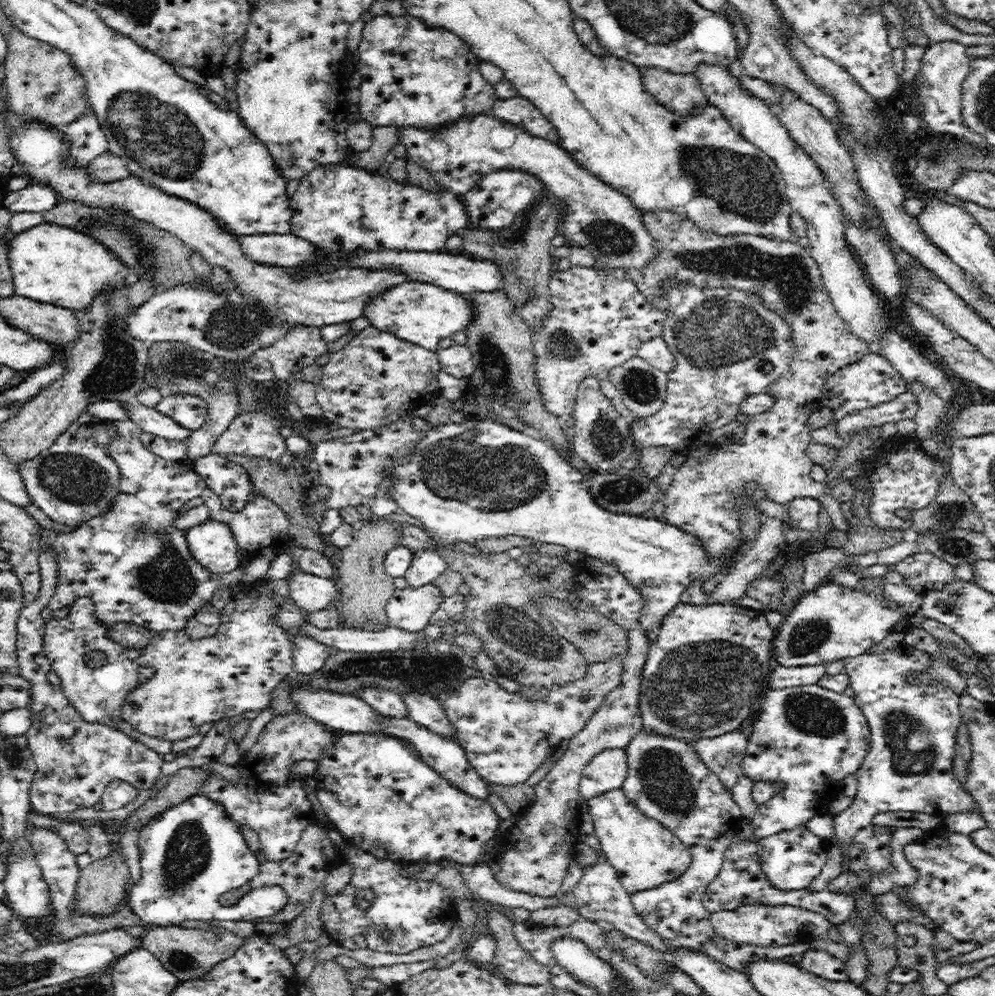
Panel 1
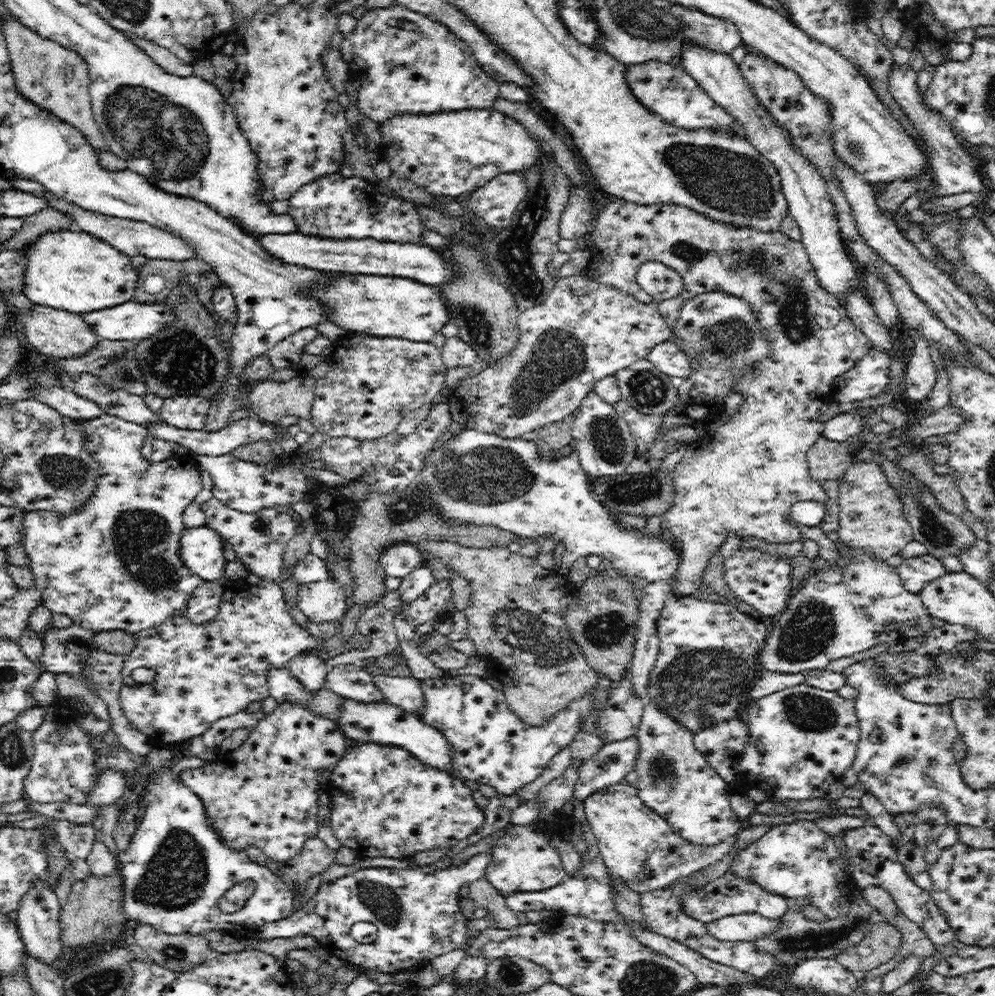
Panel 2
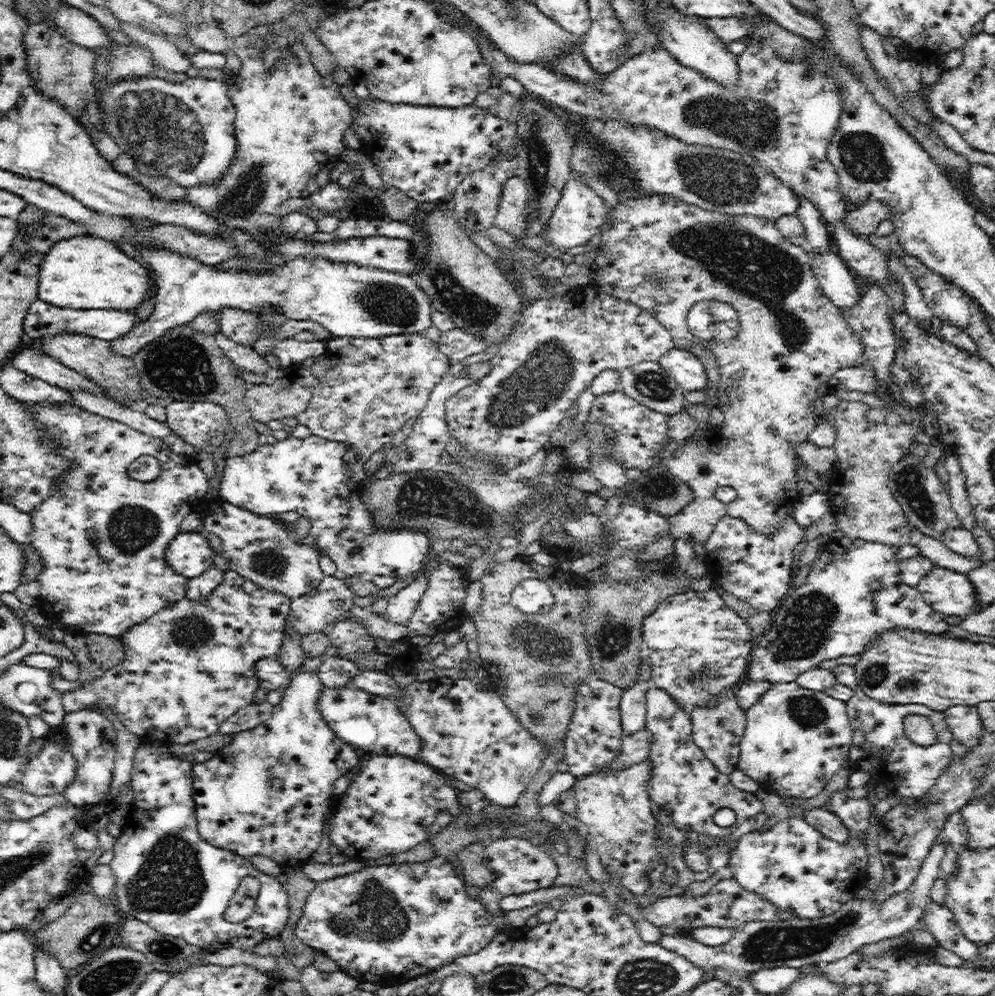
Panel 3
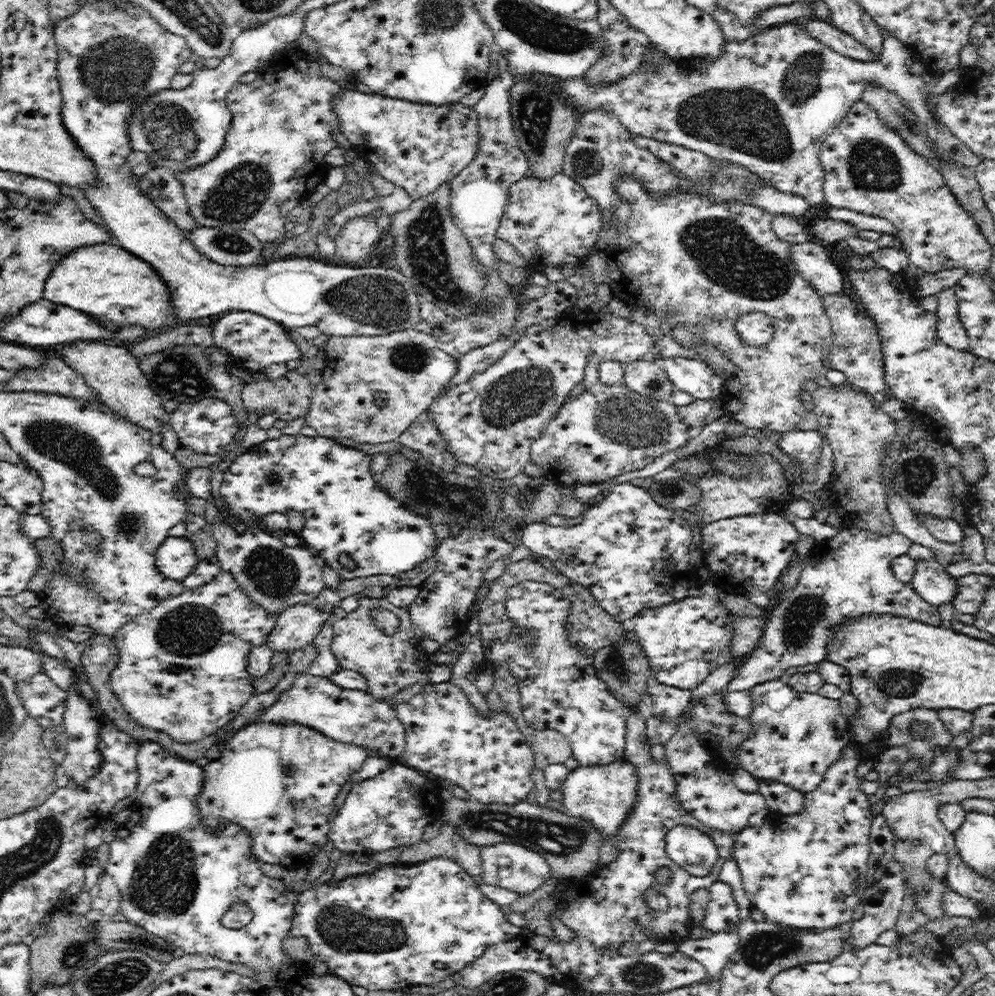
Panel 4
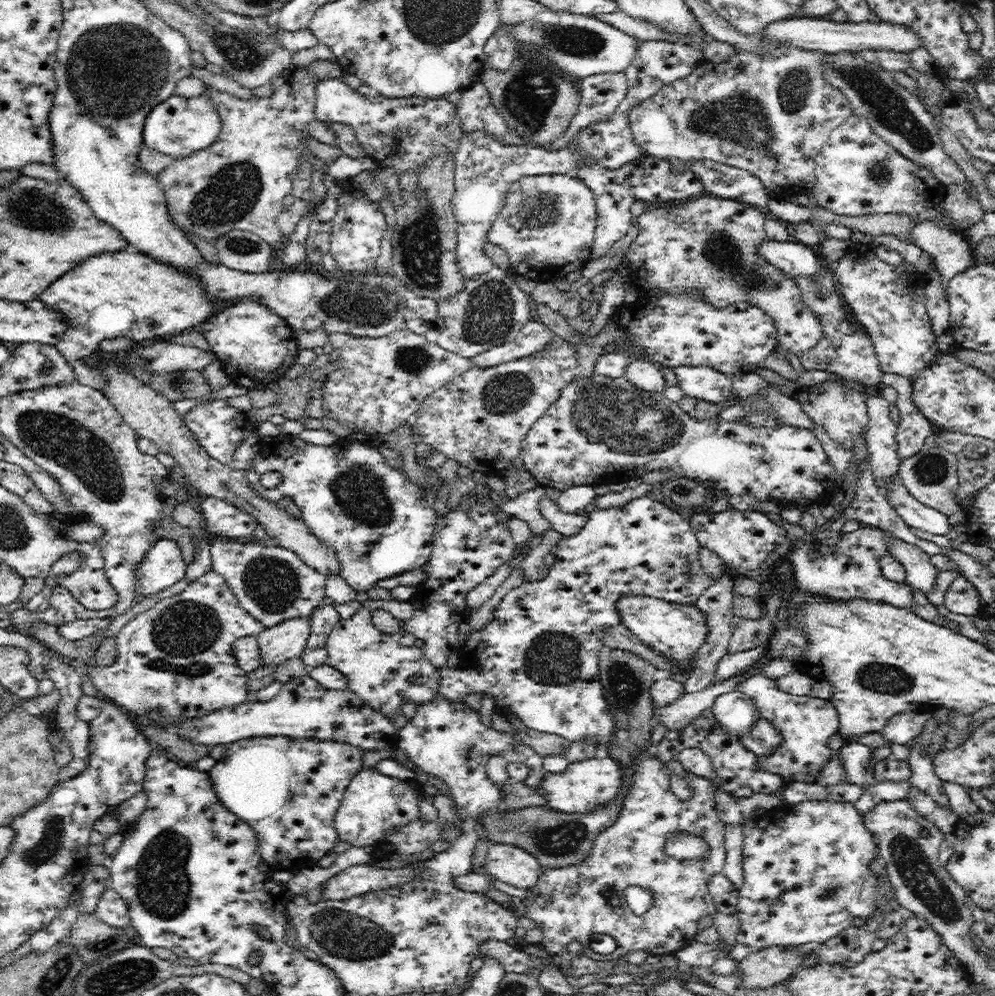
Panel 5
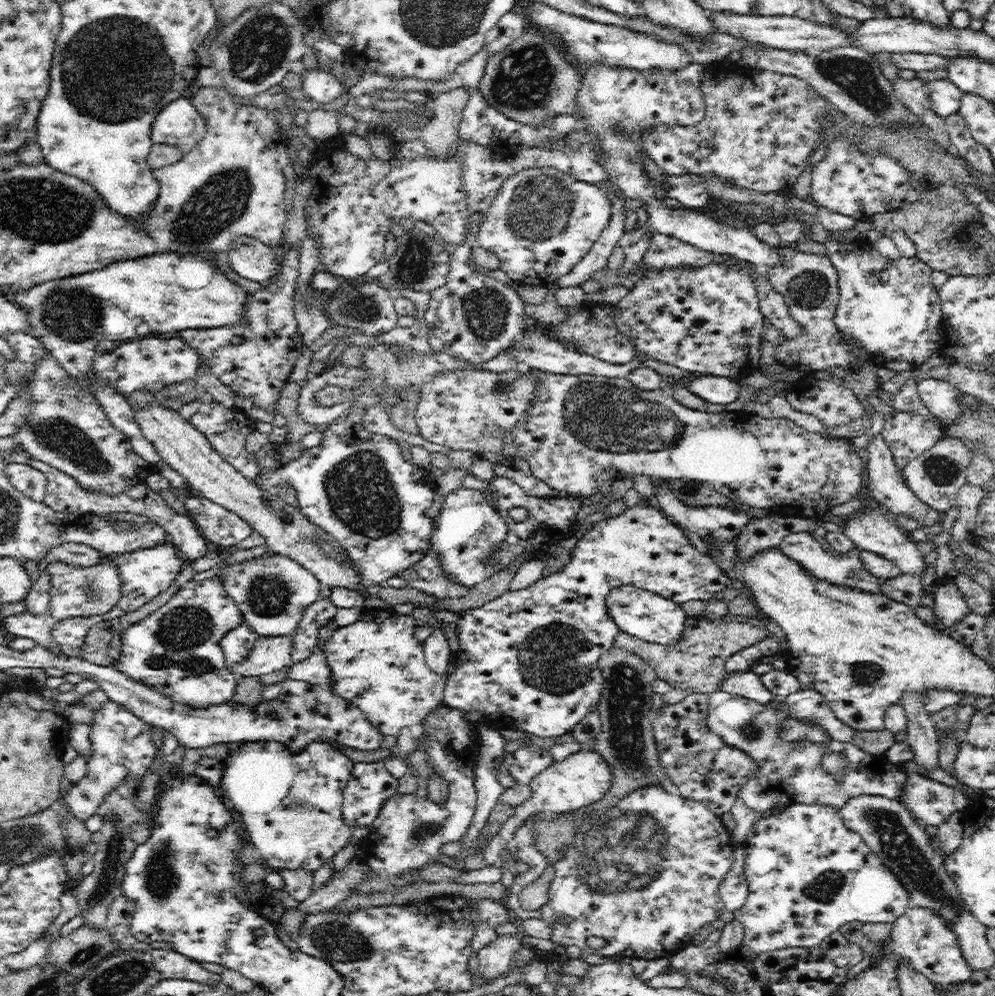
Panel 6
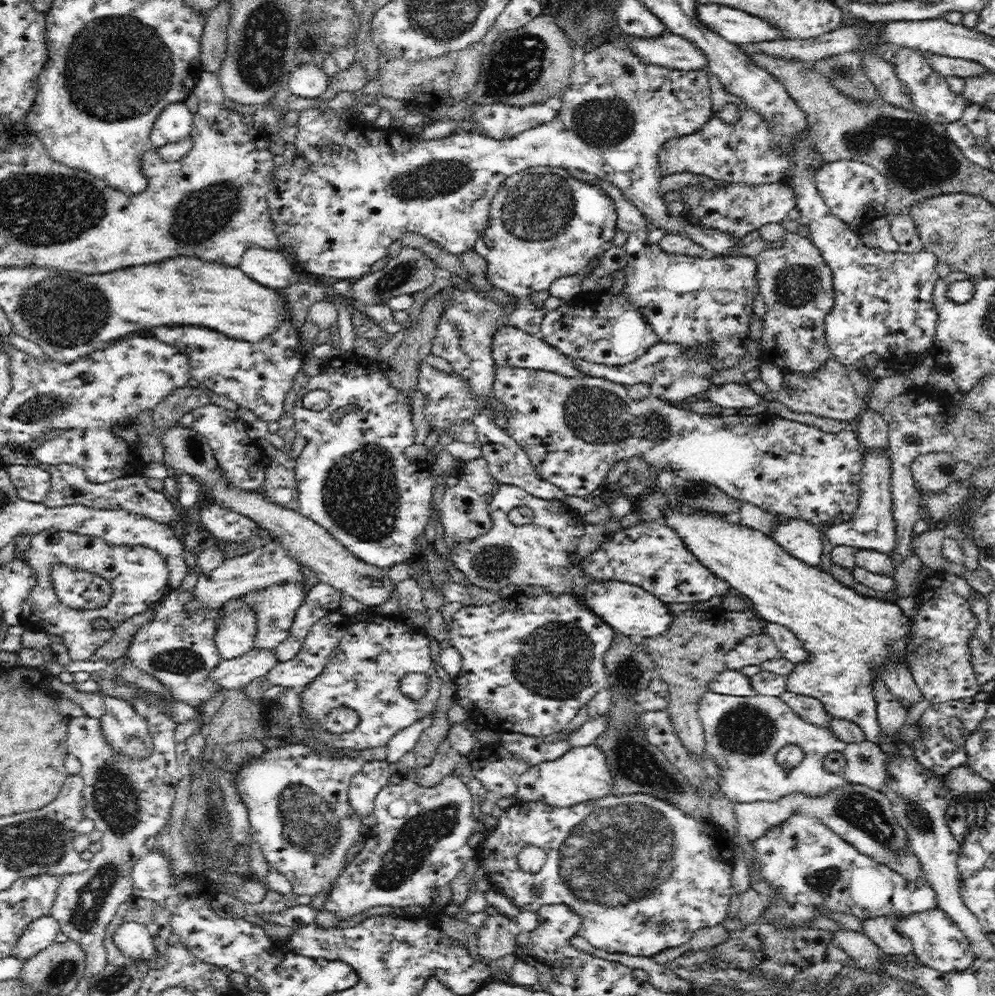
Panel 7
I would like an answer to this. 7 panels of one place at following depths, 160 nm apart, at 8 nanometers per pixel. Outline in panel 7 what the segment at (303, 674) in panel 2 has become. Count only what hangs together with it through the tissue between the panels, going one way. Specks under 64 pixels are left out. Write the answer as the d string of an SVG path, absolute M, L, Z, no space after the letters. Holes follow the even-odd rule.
M301 742L268 748L268 754L264 758L254 758L250 764L246 764L236 773L238 791L248 802L252 838L260 845L269 866L289 880L293 896L329 896L335 890L340 874L346 869L348 850L362 836L362 816L351 804L348 789L352 778L360 772L364 763L359 756L319 754L310 747L310 744Z

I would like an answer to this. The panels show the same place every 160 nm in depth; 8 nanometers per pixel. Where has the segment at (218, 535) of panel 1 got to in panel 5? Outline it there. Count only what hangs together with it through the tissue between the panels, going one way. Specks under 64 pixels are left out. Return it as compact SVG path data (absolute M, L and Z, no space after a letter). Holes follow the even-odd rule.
M172 539L156 541L134 567L135 598L142 601L185 578L187 564Z

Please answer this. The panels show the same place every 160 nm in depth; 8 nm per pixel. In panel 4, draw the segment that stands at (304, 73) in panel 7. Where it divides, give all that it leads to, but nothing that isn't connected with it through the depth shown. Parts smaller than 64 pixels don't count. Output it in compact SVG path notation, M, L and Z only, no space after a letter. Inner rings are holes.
M344 87L331 96L329 105L336 115L337 129L348 138L353 149L368 159L383 178L402 187L413 199L431 193L441 183L450 183L477 151L477 112L460 101L443 105L428 104Z

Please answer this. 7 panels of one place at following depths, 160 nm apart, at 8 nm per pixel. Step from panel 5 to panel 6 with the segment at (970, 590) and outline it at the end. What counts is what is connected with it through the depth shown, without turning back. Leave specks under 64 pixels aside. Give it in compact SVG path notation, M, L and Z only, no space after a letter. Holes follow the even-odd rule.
M950 576L936 584L933 594L933 621L930 621L929 624L949 635L950 628L960 624L971 613L969 606L964 600L964 594Z

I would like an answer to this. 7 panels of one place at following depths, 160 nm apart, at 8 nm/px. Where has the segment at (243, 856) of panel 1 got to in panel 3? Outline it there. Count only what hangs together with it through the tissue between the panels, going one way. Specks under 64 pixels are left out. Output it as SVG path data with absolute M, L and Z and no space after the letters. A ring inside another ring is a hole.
M144 741L138 745L135 750L133 767L131 770L131 781L129 782L132 786L132 792L134 792L134 802L132 802L132 812L130 812L129 821L122 826L122 834L114 842L113 846L113 860L109 865L111 867L114 877L117 879L117 884L115 885L114 898L116 902L116 907L120 910L123 917L129 917L133 919L140 920L141 922L147 923L153 930L160 932L161 934L168 935L173 938L180 938L189 945L197 946L198 949L202 951L214 951L214 950L224 950L224 948L238 948L238 950L249 951L255 950L262 942L268 942L272 939L277 939L280 932L284 931L284 928L289 922L289 897L287 894L286 885L282 885L282 882L276 877L270 877L266 874L260 873L252 863L250 857L242 857L235 854L231 850L224 850L224 848L212 846L208 841L203 841L200 838L199 832L197 831L197 818L195 815L195 802L193 799L193 778L194 778L194 761L179 760L177 756L174 756L168 751L168 744L164 744L159 741ZM252 876L260 880L262 888L260 888L260 893L258 899L256 900L253 913L249 918L240 922L229 924L225 921L222 914L224 910L228 908L229 902L234 896L242 878Z

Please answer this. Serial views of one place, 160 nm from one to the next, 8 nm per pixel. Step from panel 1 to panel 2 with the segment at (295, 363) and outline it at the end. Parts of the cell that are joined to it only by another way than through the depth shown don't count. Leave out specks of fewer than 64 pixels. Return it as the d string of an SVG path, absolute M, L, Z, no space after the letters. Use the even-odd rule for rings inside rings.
M306 327L290 334L283 338L267 350L267 355L270 357L271 363L274 368L299 368L300 358L303 355L301 348L312 342L318 336L317 330L314 327Z

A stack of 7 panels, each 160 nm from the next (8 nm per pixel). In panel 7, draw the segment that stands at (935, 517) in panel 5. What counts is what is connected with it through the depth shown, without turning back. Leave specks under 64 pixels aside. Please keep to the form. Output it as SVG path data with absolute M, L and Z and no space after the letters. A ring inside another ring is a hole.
M866 408L856 419L854 429L867 448L889 447L889 426L881 412Z

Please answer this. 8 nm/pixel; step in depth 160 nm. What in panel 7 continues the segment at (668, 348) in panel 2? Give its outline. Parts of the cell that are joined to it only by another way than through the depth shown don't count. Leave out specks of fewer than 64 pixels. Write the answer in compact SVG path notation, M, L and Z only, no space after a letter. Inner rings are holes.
M724 384L714 386L707 394L708 398L723 409L733 412L743 408L754 408L764 402L764 396L750 390L749 386L740 384Z

